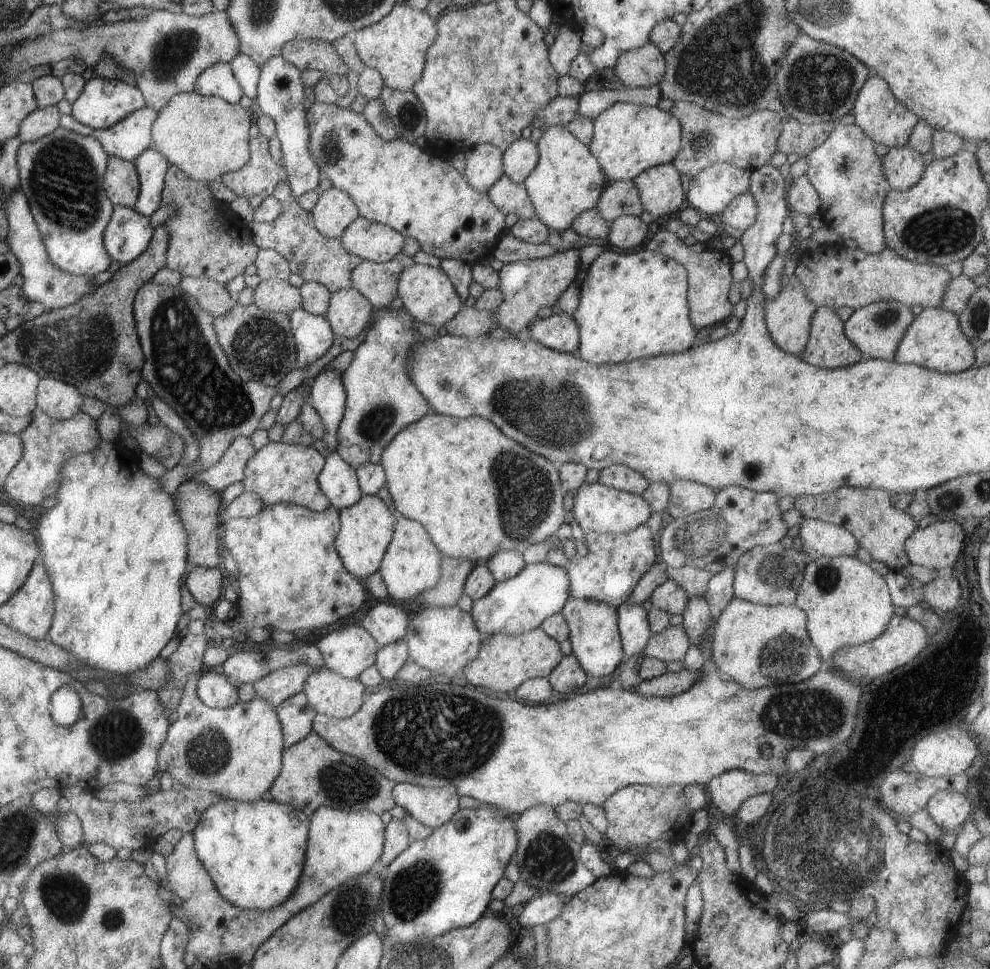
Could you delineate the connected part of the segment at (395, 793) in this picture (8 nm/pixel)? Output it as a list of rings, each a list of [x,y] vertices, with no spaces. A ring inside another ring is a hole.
[[[395,783],[391,789],[394,804],[417,822],[437,828],[459,809],[458,794],[453,785],[422,787],[411,783]]]

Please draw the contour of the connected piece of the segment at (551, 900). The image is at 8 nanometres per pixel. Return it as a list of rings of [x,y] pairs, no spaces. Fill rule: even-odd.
[[[542,892],[539,896],[526,902],[517,920],[522,932],[530,931],[536,924],[545,924],[555,918],[563,909],[565,903],[553,893]]]

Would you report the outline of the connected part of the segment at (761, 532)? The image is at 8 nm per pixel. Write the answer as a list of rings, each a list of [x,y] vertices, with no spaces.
[[[737,485],[718,490],[709,509],[672,519],[662,528],[658,541],[661,564],[672,569],[689,565],[714,575],[724,566],[735,564],[752,546],[779,543],[788,528],[777,500],[772,492],[762,493]]]

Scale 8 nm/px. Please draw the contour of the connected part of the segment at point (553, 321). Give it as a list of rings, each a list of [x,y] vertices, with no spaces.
[[[563,312],[534,319],[529,324],[528,334],[529,339],[557,352],[575,355],[577,350],[579,330],[570,315]]]

